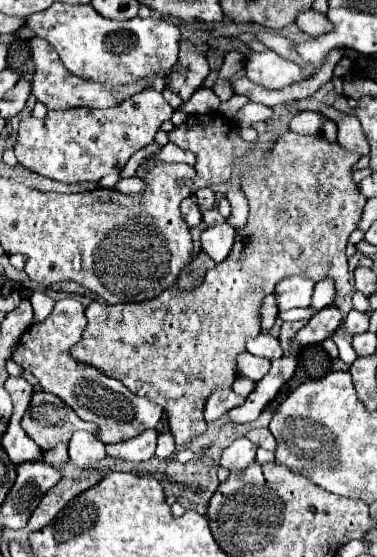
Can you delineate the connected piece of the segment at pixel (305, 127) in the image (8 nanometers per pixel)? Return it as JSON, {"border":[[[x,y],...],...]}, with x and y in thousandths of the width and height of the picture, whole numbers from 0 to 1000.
{"border":[[[796,203],[785,210],[775,210],[775,217],[764,221],[764,232],[796,242],[822,242],[822,239],[849,239],[854,235],[854,206],[849,203]]]}

